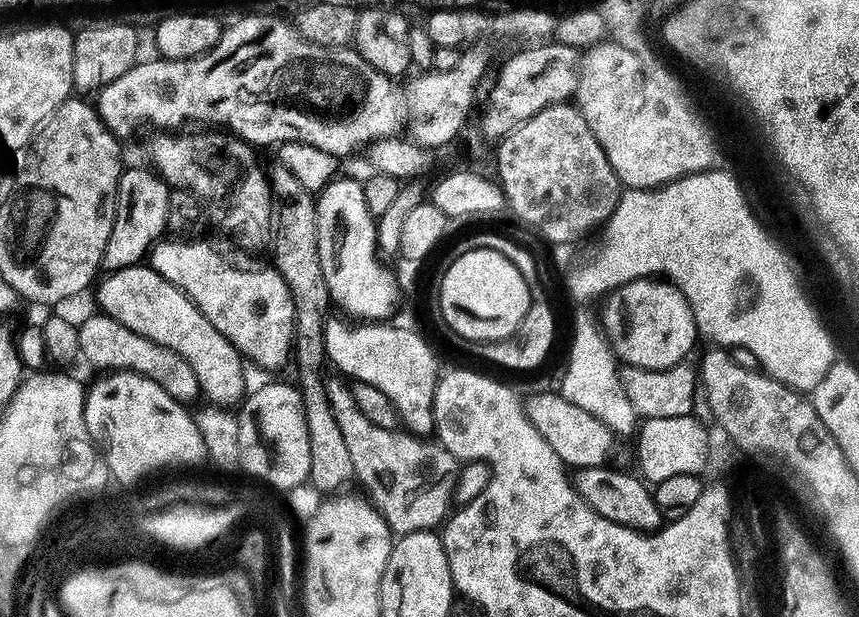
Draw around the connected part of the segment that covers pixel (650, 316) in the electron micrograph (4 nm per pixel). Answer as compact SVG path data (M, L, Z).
M667 283L665 288L648 288L648 308L632 308L632 312L640 316L640 320L632 320L632 324L636 324L632 332L640 332L640 336L648 336L648 340L640 340L640 348L620 348L616 356L625 365L646 371L666 371L692 356L698 341L696 319L686 298L673 284Z

